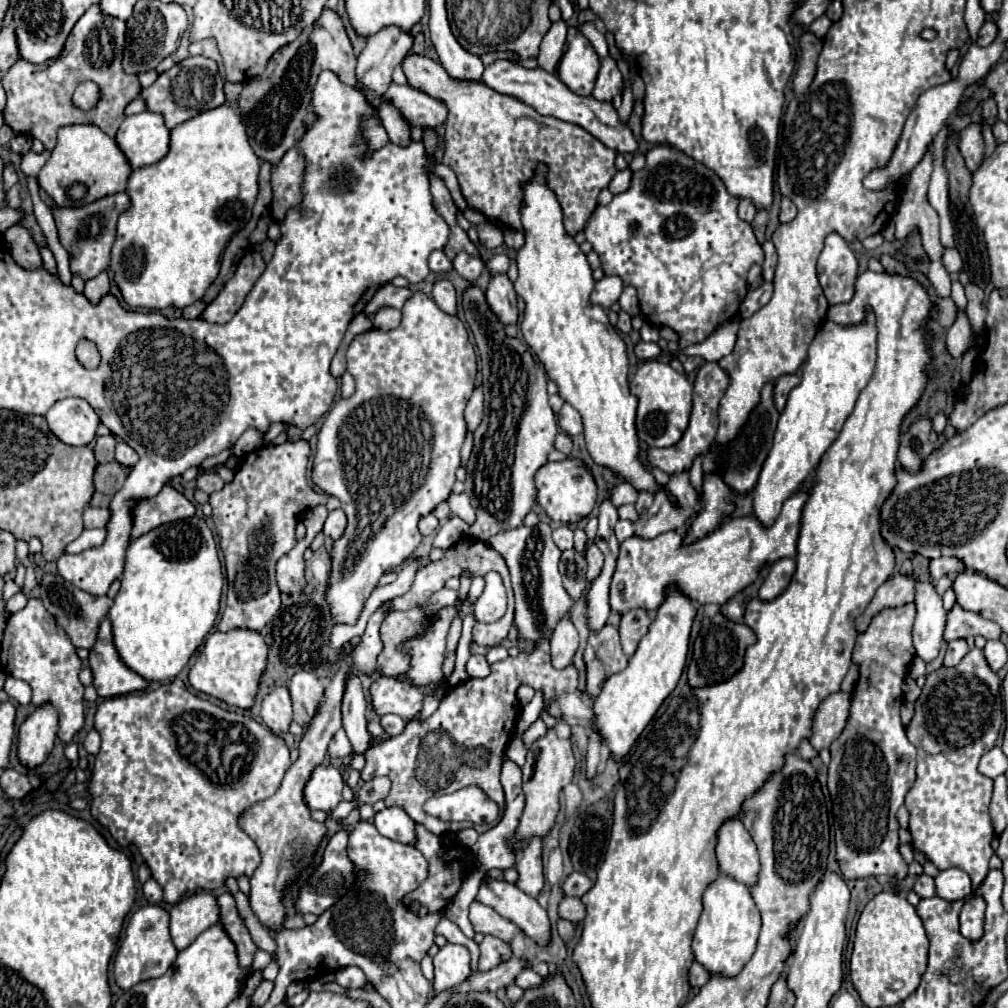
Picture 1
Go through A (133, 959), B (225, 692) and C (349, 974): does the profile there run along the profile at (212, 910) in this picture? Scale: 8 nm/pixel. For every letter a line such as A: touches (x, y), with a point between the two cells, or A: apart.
A: touches (169, 931)
B: apart
C: apart

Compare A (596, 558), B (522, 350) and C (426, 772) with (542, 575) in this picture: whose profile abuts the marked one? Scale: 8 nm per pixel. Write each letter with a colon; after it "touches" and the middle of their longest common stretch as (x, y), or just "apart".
A: apart
B: touches (502, 531)
C: touches (542, 649)

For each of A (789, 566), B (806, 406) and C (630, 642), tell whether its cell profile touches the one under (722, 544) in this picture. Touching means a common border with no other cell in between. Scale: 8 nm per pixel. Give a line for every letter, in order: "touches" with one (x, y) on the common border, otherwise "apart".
A: touches (783, 557)
B: touches (778, 515)
C: touches (634, 607)

